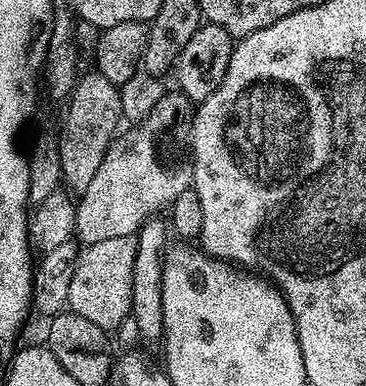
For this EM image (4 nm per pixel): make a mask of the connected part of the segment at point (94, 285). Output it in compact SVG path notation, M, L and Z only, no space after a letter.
M121 235L86 245L76 260L69 286L68 309L91 320L103 331L113 332L131 313L133 263L136 262L137 236Z

